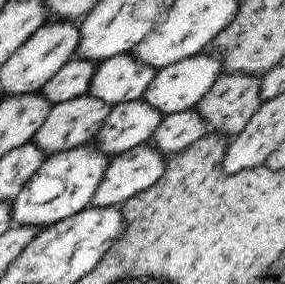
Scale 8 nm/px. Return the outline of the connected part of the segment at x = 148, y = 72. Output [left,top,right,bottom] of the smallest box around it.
[89,52,160,105]

